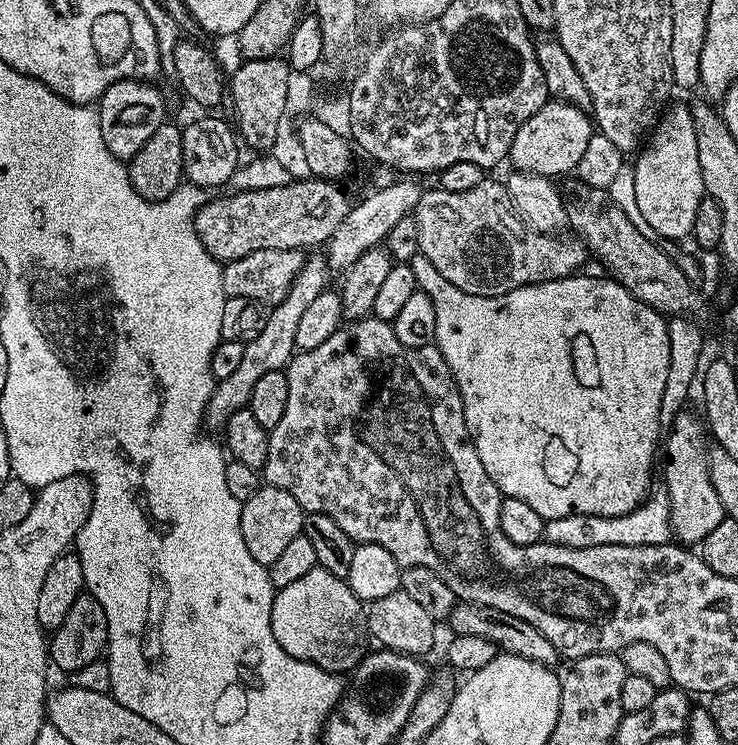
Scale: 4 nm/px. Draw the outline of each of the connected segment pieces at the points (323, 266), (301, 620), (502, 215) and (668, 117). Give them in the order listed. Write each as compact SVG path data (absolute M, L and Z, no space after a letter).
M312 254L305 259L304 269L296 275L286 298L282 298L282 302L271 305L262 326L262 334L258 334L258 338L245 343L244 357L238 370L234 370L234 374L230 374L230 378L217 383L208 403L207 427L210 426L216 430L223 429L224 423L232 414L248 407L250 393L254 391L254 386L258 383L258 378L262 378L262 374L287 369L288 361L297 351L296 335L298 334L298 322L302 322L302 314L310 307L310 302L314 302L314 298L318 298L318 294L322 294L329 287L328 261L323 255L316 255L320 254Z
M316 567L279 589L272 597L270 622L278 646L302 662L310 662L333 674L348 674L366 655L366 608L350 590L347 579Z
M486 178L474 190L454 194L439 186L421 191L414 213L419 255L430 258L434 270L450 286L475 296L501 296L522 286L575 276L590 253L575 235L535 232L520 219L507 187Z
M673 103L656 122L634 162L634 192L638 210L659 239L687 239L693 230L698 205L706 195L698 161L697 135L691 107Z

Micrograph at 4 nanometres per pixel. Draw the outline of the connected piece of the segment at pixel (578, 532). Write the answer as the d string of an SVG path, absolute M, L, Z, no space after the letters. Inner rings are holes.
M656 490L645 498L630 514L625 516L583 516L570 514L566 518L554 518L544 525L544 540L549 544L567 548L586 546L654 546L673 539L670 522L668 493ZM657 491L657 492L656 492ZM656 492L656 493L655 493Z

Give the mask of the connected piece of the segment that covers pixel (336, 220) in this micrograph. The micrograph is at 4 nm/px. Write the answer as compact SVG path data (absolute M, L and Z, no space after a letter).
M307 178L308 180L289 179L287 184L274 186L273 188L250 188L247 190L236 190L231 194L229 200L209 199L196 215L196 233L206 246L206 250L216 260L227 262L246 258L246 254L258 250L316 250L319 246L327 245L328 239L338 230L342 218L346 218L350 207L350 199L340 189L339 183L322 180L319 178Z

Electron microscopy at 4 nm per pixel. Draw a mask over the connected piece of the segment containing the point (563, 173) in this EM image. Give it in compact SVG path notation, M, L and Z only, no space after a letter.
M563 102L546 103L542 110L538 110L538 114L534 114L534 118L526 118L518 134L514 134L510 153L510 164L513 164L511 167L549 178L567 177L575 173L578 162L582 162L582 153L592 135L594 124L585 109Z

